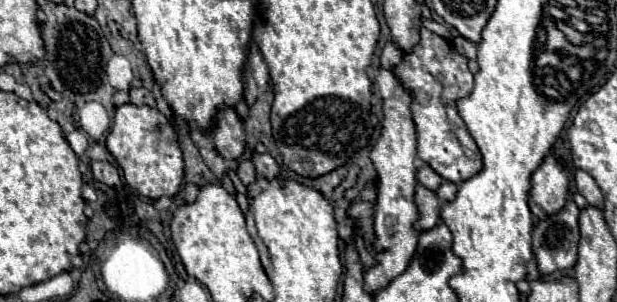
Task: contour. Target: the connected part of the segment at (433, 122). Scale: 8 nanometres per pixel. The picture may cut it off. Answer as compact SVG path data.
M422 28L418 46L394 68L394 74L412 94L412 116L418 130L418 156L432 166L442 178L462 184L482 170L482 154L468 134L464 120L456 112L458 92L466 98L474 86L474 76L468 70L468 58L458 54L452 42Z

